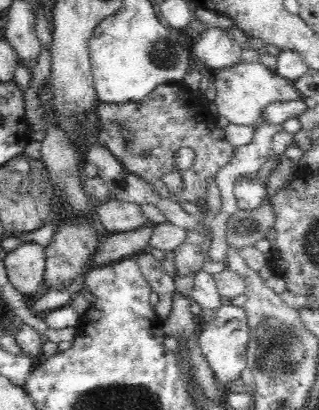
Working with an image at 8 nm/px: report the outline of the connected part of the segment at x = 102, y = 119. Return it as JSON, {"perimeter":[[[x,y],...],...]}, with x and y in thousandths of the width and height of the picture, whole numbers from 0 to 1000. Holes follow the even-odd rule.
{"perimeter":[[[577,200],[545,207],[505,207],[448,246],[386,254],[307,249],[288,273],[304,307],[304,346],[342,366],[354,383],[379,395],[404,424],[458,439],[505,480],[561,490],[618,490],[649,478],[655,434],[727,395],[730,354],[705,339],[702,315],[687,307],[677,285],[652,271],[636,239],[614,215]],[[567,361],[611,368],[611,393],[592,415],[567,424],[571,463],[555,476],[530,468],[505,441],[511,427],[549,415],[549,378]]]}

